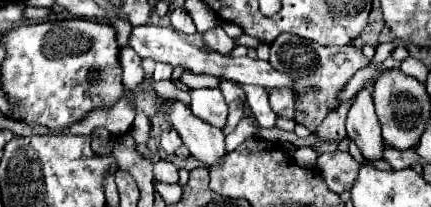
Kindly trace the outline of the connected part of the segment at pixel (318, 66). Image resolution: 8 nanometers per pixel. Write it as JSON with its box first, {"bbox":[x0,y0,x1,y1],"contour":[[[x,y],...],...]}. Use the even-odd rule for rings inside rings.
{"bbox":[269,32,369,122],"contour":[[[283,32],[283,36],[277,36],[271,42],[271,56],[269,64],[275,70],[289,72],[293,78],[297,78],[295,92],[303,102],[299,102],[299,110],[295,116],[295,122],[305,122],[311,114],[327,114],[331,108],[335,108],[335,94],[341,90],[341,86],[369,60],[361,54],[359,48],[353,46],[321,46],[311,40],[303,40],[295,34]]]}

